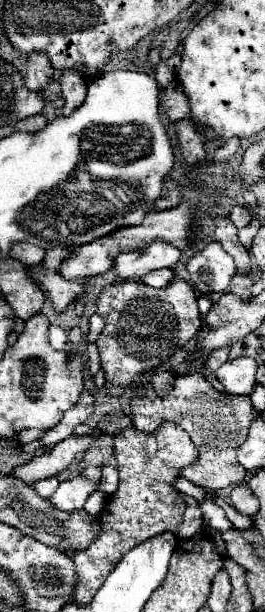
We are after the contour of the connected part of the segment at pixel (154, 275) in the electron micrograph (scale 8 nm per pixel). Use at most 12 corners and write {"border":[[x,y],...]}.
{"border":[[175,270],[149,272],[141,282],[153,288],[165,288]]}

